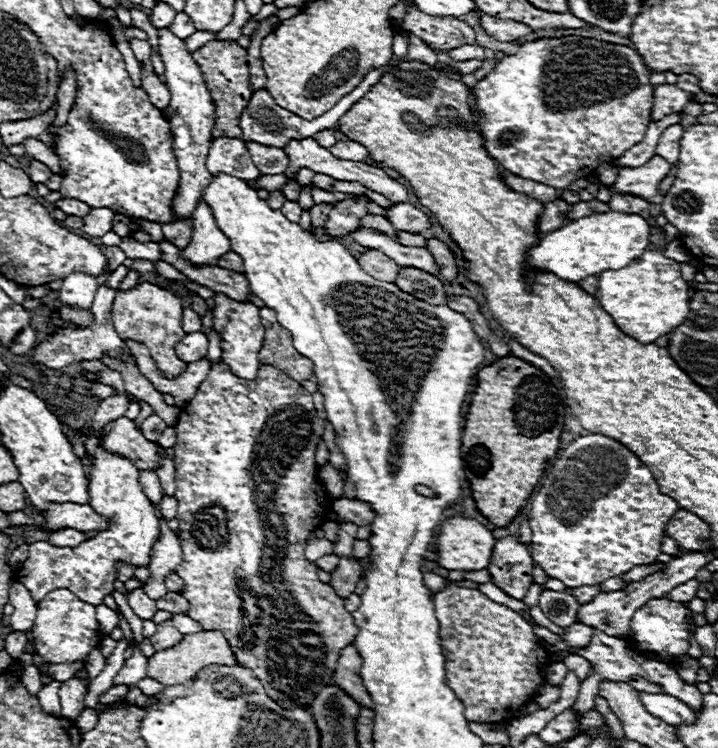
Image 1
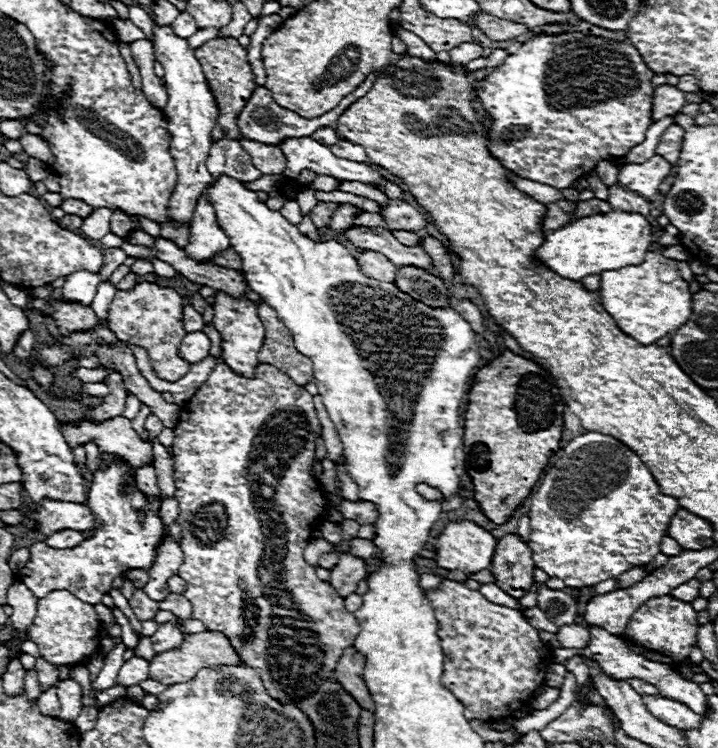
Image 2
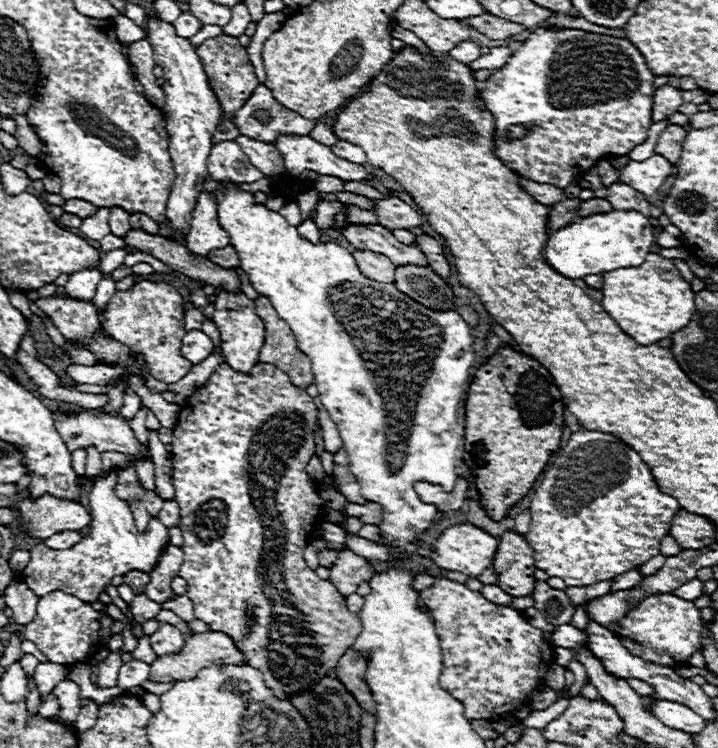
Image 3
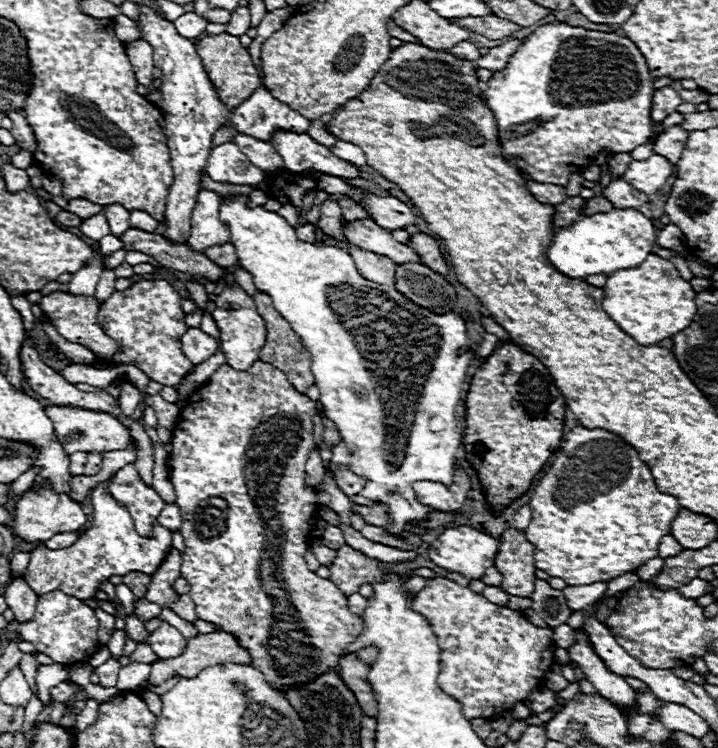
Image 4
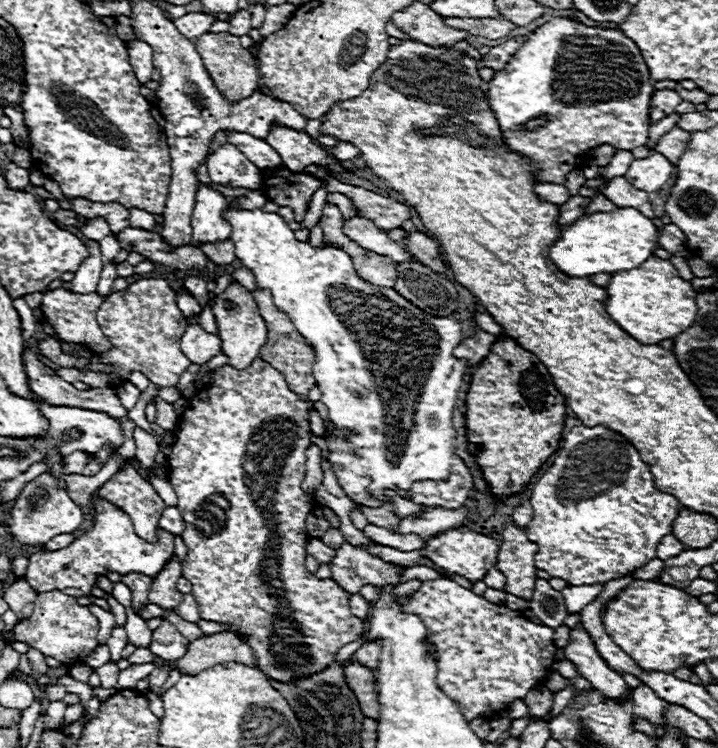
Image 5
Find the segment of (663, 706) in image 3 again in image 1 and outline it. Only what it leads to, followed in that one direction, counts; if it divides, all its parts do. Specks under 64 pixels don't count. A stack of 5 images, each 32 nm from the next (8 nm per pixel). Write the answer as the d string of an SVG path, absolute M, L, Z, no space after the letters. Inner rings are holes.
M640 692L640 700L652 716L658 716L660 720L666 720L666 724L670 724L670 726L694 724L696 722L696 714L684 702L680 702L672 696Z

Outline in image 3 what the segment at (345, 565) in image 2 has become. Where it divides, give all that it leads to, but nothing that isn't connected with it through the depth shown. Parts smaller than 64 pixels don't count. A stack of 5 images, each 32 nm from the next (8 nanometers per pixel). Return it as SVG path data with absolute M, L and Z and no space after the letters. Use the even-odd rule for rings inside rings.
M342 548L338 552L338 560L334 566L330 566L330 582L342 592L342 596L348 596L350 592L356 592L362 582L372 580L372 576L378 574L374 570L374 564L366 560L364 556L354 554L350 548Z

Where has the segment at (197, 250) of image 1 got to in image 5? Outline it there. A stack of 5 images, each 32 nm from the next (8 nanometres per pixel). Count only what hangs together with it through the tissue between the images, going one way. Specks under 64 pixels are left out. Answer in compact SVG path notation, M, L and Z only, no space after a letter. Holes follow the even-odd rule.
M206 184L198 186L194 216L192 216L192 228L194 228L192 246L230 238L232 226L222 216L226 204L228 204L226 198L218 190Z

